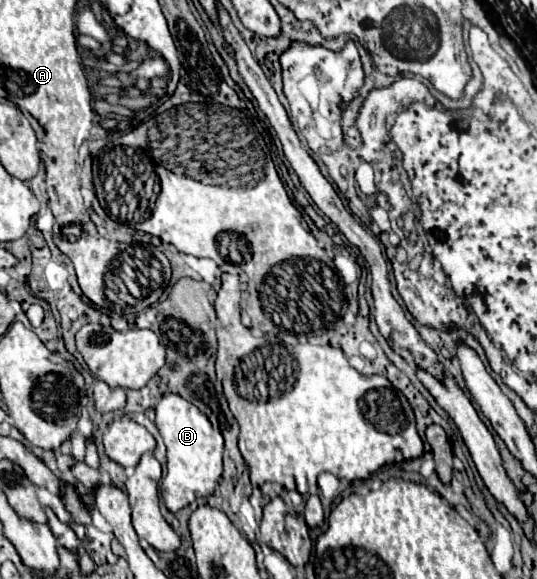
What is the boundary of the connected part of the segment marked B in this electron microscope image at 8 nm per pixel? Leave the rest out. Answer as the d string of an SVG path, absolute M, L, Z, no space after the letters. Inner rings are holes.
M166 394L156 406L156 426L168 448L168 468L162 479L162 498L170 512L192 504L196 498L212 496L218 478L222 476L224 439L221 432L216 432L210 420L188 400Z

